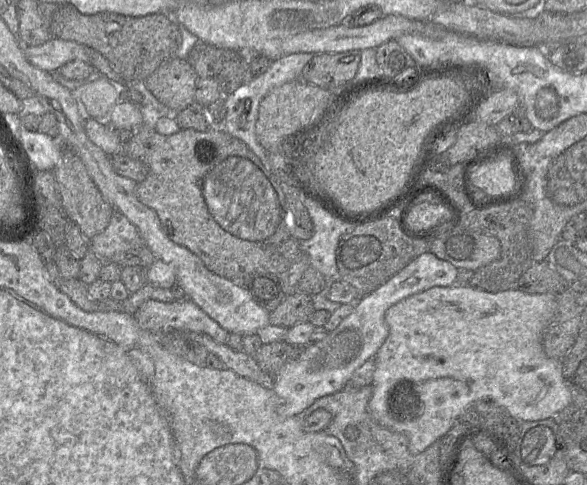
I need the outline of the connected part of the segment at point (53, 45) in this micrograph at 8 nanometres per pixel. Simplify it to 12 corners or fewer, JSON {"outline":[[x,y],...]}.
{"outline":[[52,37],[24,48],[26,59],[46,72],[80,60],[94,51]]}

